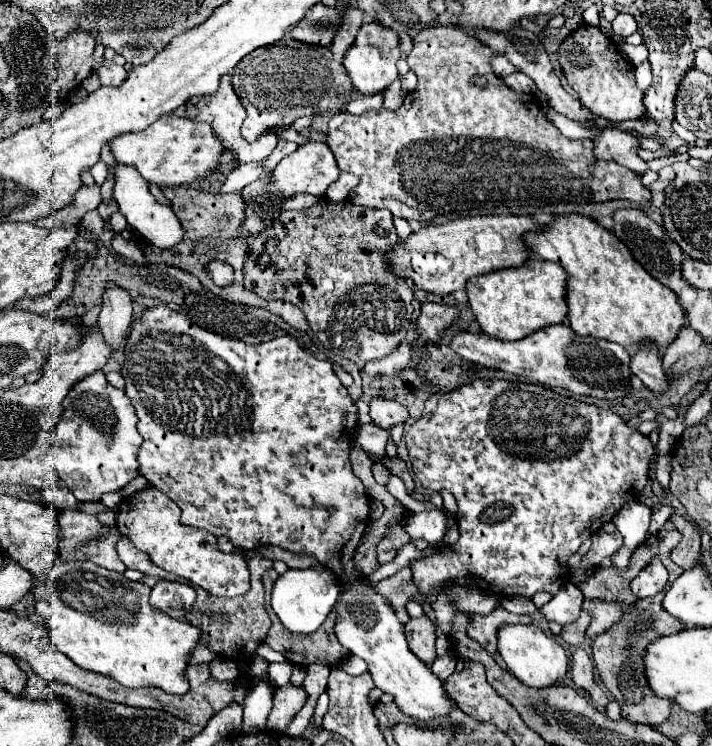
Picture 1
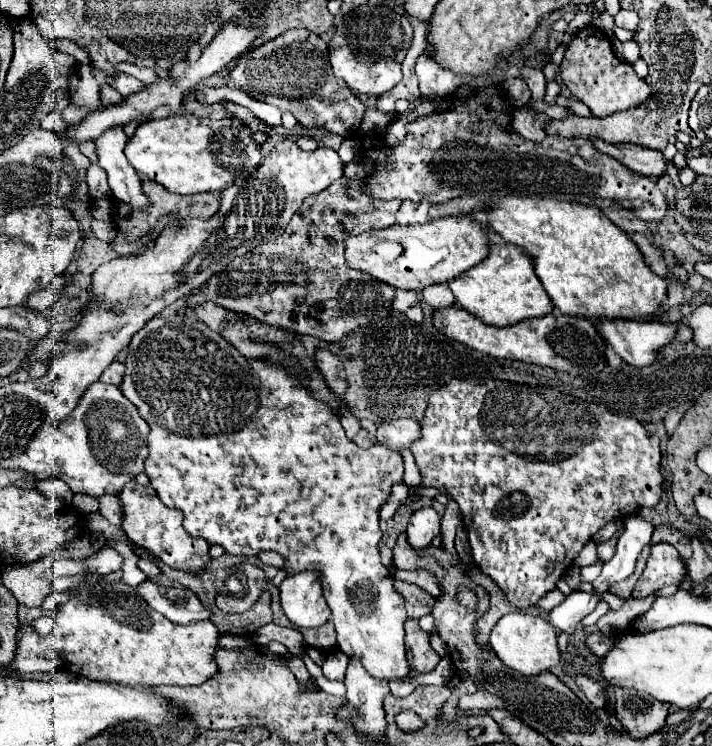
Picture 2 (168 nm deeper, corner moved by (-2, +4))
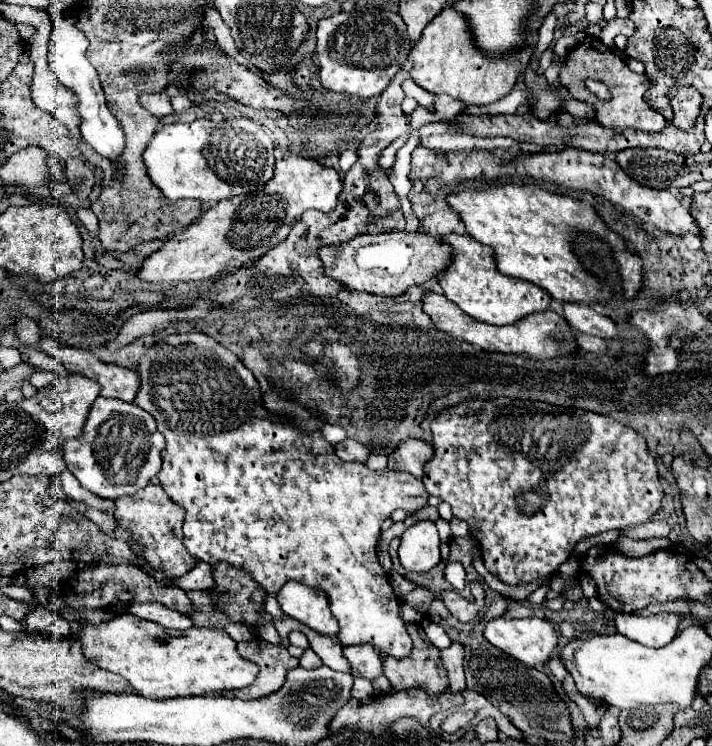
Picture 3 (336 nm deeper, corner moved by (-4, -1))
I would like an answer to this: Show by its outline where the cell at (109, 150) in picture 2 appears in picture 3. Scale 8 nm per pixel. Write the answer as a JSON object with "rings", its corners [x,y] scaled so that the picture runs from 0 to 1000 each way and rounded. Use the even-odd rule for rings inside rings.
{"rings":[[[77,1],[77,4],[69,7],[66,15],[69,15],[69,23],[72,23],[72,36],[74,36],[72,39],[72,58],[69,58],[69,82],[72,82],[72,90],[74,90],[77,101],[83,103],[83,109],[91,117],[97,117],[111,133],[108,143],[111,143],[111,157],[114,157],[114,165],[111,165],[114,181],[139,208],[145,208],[145,210],[156,213],[159,218],[164,218],[170,205],[173,205],[176,181],[173,181],[173,173],[167,170],[167,162],[162,162],[162,157],[153,151],[150,141],[147,141],[147,127],[145,127],[142,111],[136,106],[133,90],[119,76],[125,55],[105,36],[108,23],[103,17],[94,17],[88,4]]]}

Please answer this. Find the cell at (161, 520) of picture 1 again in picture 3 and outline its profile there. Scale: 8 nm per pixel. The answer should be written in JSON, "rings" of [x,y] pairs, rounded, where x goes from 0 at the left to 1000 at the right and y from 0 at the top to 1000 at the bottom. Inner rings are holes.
{"rings":[[[209,647],[206,653],[195,655],[195,661],[187,661],[184,666],[167,666],[167,672],[162,672],[162,696],[167,704],[173,704],[190,717],[192,741],[204,747],[215,760],[229,763],[243,776],[260,771],[274,760],[277,749],[268,747],[268,741],[263,741],[257,731],[257,714],[254,714],[257,696],[260,696],[257,680],[246,677],[240,666],[235,666],[226,650]]]}

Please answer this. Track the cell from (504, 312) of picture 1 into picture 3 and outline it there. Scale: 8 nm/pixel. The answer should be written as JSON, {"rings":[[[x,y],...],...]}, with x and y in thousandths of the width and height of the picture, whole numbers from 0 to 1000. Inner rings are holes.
{"rings":[[[622,312],[614,320],[617,326],[633,334],[633,353],[617,369],[622,395],[628,395],[631,403],[636,403],[659,425],[667,425],[670,430],[681,430],[690,436],[715,436],[735,428],[743,420],[765,417],[771,412],[774,395],[765,387],[751,385],[743,377],[704,369],[690,345],[692,336],[684,334],[684,328],[673,328],[673,323],[662,320],[659,315],[642,312]]]}

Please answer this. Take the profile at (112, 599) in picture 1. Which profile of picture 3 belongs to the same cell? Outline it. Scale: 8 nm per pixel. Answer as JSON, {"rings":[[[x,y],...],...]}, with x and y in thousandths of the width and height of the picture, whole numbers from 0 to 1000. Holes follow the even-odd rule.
{"rings":[[[176,822],[139,838],[117,835],[108,857],[117,862],[117,875],[128,889],[133,889],[136,894],[147,899],[176,908],[195,932],[206,937],[218,937],[218,940],[330,926],[330,924],[353,918],[364,902],[364,894],[358,889],[341,883],[333,875],[333,862],[316,846],[302,846],[302,843],[268,840],[263,846],[249,846],[249,851],[243,849],[235,851],[235,846],[226,838],[218,838],[212,832],[195,832],[195,827]]]}

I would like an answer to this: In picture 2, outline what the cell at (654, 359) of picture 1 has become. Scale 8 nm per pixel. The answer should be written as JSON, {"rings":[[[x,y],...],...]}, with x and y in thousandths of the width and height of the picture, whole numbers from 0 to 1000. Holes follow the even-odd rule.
{"rings":[[[844,429],[841,445],[850,450],[855,464],[886,491],[906,493],[923,483],[926,469],[942,461],[954,432],[928,429]]]}

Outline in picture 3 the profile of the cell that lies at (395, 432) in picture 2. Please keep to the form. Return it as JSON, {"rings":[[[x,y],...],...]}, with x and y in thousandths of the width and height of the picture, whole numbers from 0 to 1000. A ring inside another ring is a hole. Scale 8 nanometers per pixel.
{"rings":[[[572,588],[566,591],[555,607],[546,610],[544,629],[549,631],[572,631],[586,642],[594,639],[594,623],[605,618],[608,599],[591,588]]]}

